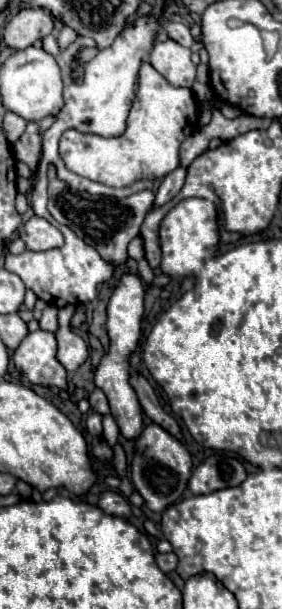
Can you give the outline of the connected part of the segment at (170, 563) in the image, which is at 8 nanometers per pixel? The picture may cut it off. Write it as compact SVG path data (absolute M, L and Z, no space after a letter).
M169 552L169 554L157 554L155 558L157 558L157 564L159 564L159 568L163 572L171 572L177 566L177 556L173 552Z

